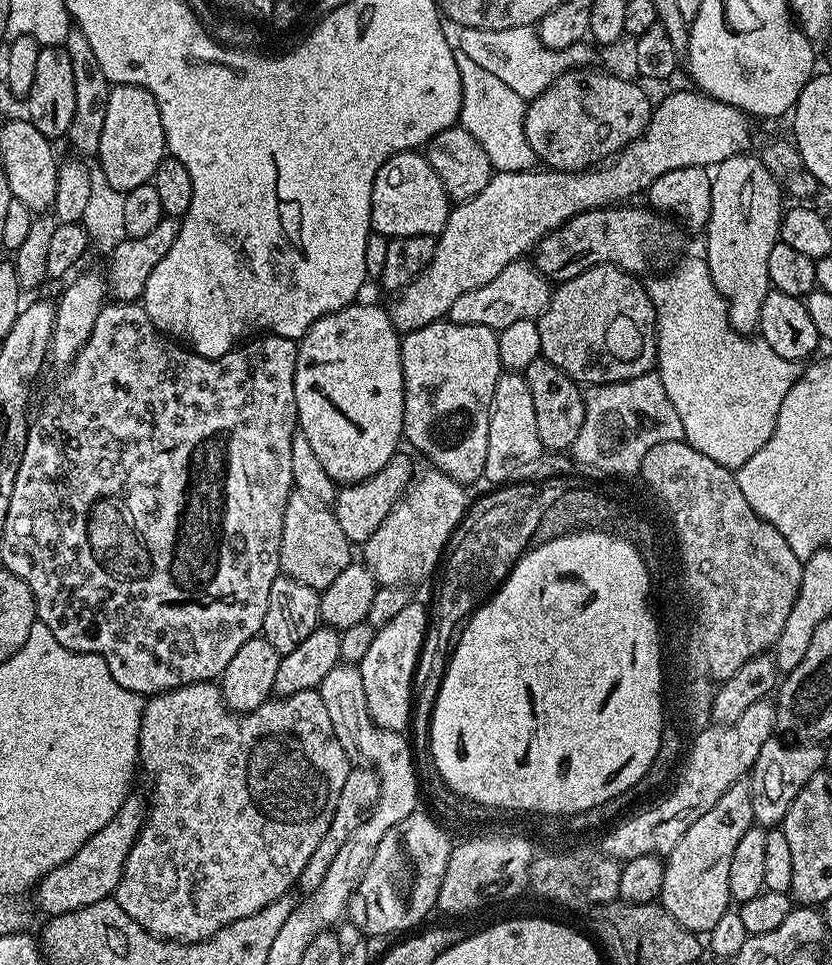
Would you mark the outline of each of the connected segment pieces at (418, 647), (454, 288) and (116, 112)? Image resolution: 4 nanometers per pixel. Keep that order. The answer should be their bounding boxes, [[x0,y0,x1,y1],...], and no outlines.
[[359,602,430,733],[390,91,752,334],[98,84,166,194]]

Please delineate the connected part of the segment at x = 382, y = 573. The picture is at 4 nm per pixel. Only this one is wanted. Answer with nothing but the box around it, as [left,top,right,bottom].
[362,471,470,586]

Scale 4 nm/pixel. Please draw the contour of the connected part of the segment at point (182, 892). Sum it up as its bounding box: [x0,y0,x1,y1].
[114,682,350,942]

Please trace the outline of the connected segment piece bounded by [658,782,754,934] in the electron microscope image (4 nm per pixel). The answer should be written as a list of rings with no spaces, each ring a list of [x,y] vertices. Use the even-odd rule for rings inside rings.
[[[741,782],[730,786],[730,790],[726,790],[726,794],[722,794],[722,798],[718,798],[718,802],[714,802],[714,806],[710,806],[710,810],[706,810],[706,814],[702,814],[694,826],[690,826],[690,830],[686,830],[682,842],[678,842],[678,846],[668,853],[664,860],[664,877],[658,902],[683,928],[697,934],[707,934],[718,918],[730,910],[730,861],[742,834],[753,827],[754,802],[750,802],[750,783]]]

